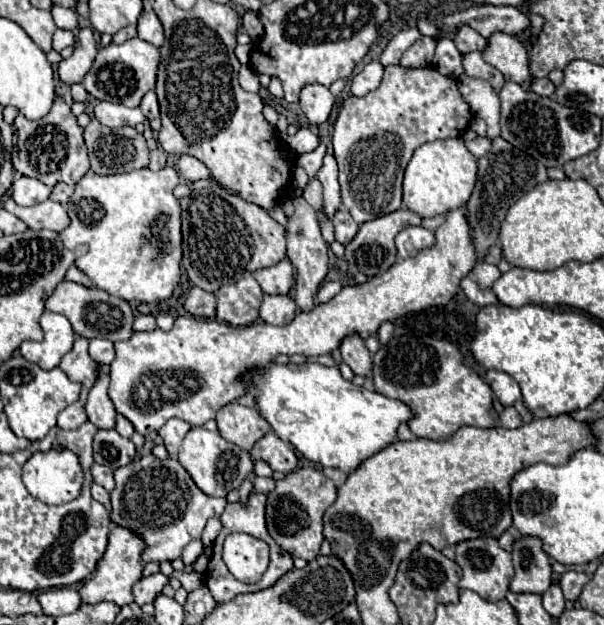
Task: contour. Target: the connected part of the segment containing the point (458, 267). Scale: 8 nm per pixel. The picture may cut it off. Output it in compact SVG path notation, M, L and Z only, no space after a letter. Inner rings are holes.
M465 208L451 210L447 220L435 230L437 244L429 250L419 252L411 260L397 260L385 274L375 276L363 284L343 286L337 296L333 296L325 304L317 304L313 310L303 312L299 310L295 320L285 326L269 326L267 322L255 322L251 326L229 326L227 322L181 316L175 320L175 326L169 332L153 330L153 332L135 332L125 342L115 342L115 360L111 362L111 384L109 384L109 398L115 402L119 414L123 414L137 432L149 434L159 430L169 418L183 418L191 426L201 426L207 420L215 418L219 408L229 402L239 400L247 390L249 382L245 382L245 374L249 370L265 370L279 354L303 354L303 356L317 356L317 354L331 354L339 348L341 340L349 334L359 334L363 340L377 334L377 328L385 320L397 320L409 312L421 312L431 306L445 306L455 298L459 292L461 280L473 270L477 256L469 236L471 228L467 224Z

